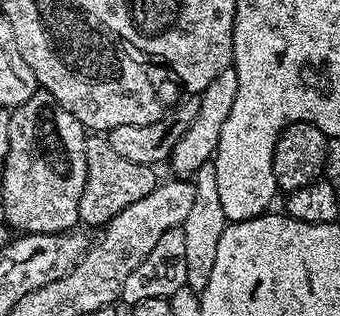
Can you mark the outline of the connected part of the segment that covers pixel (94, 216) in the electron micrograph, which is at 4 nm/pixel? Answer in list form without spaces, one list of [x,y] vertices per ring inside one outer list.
[[[89,134],[85,138],[85,157],[87,158],[87,178],[83,186],[83,198],[79,198],[80,223],[104,226],[114,220],[131,202],[147,198],[159,183],[158,169],[151,164],[130,162],[111,150],[108,139],[101,134]]]

